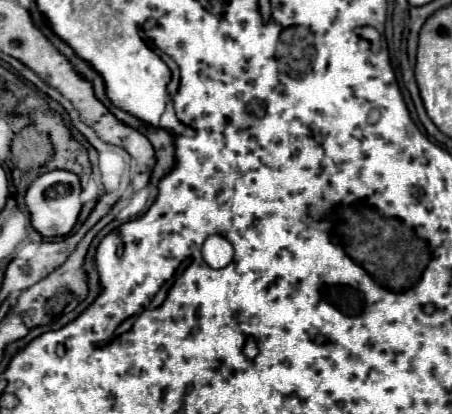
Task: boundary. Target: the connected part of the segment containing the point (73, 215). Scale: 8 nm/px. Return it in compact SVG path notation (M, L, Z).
M65 170L45 172L37 180L33 180L33 184L29 186L29 190L25 194L25 202L31 212L31 222L41 236L45 236L45 238L67 236L75 228L81 208L83 208L81 180L77 180L77 176L73 176L73 172L65 172Z

